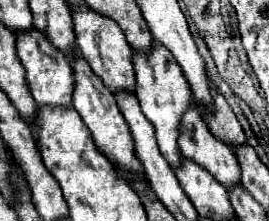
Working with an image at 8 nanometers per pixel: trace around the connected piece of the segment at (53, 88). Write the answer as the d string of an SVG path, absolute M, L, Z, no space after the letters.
M36 29L30 31L30 35L16 37L16 51L26 69L30 93L36 99L36 103L52 107L70 107L74 93L74 71L70 61L58 49L50 47L50 41L44 35L38 35Z

